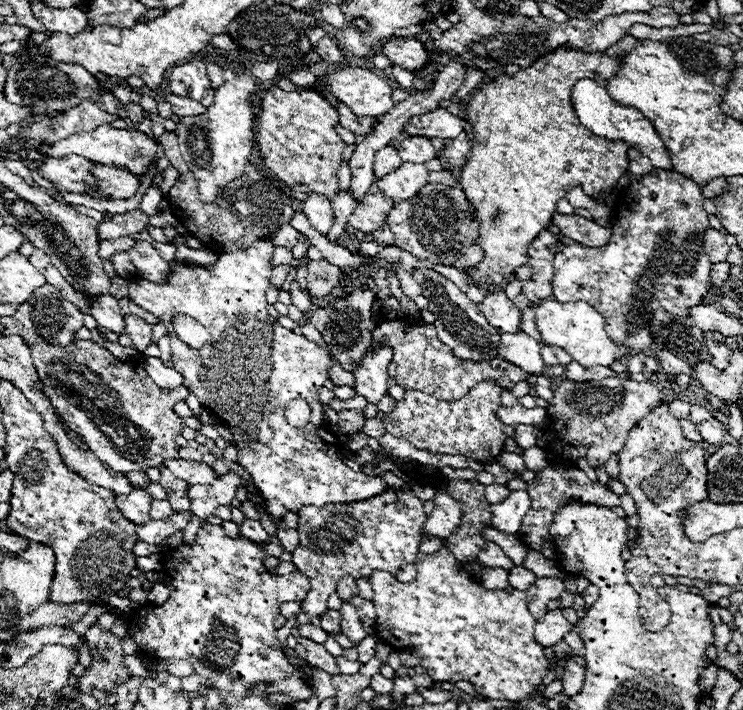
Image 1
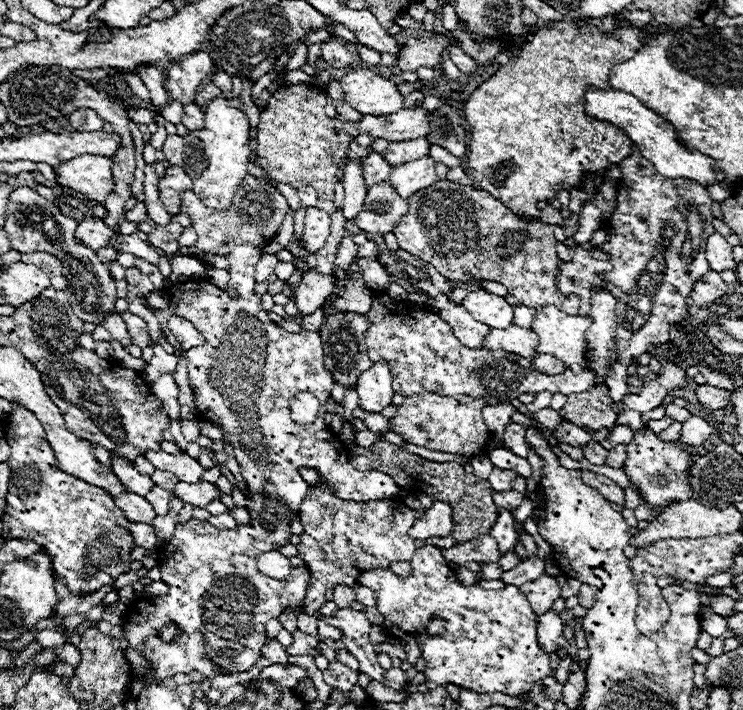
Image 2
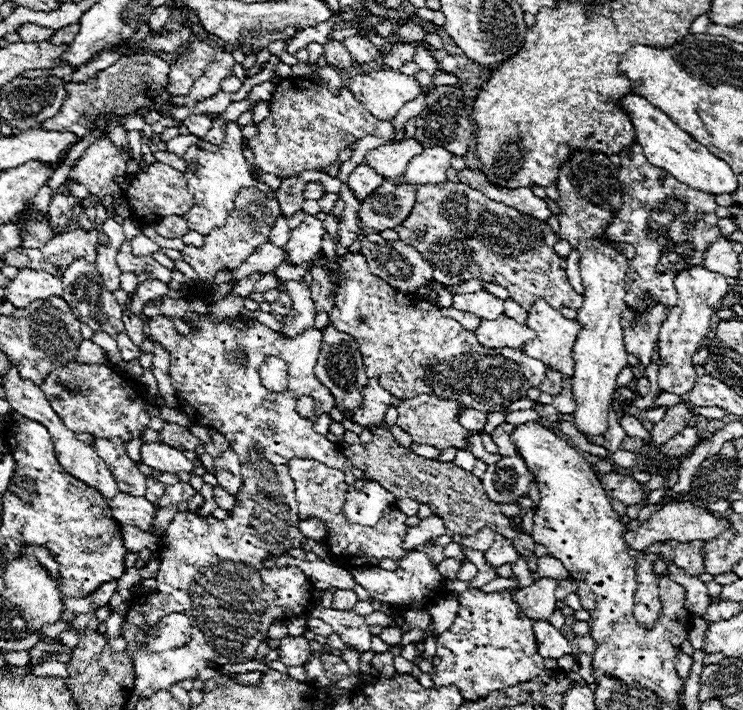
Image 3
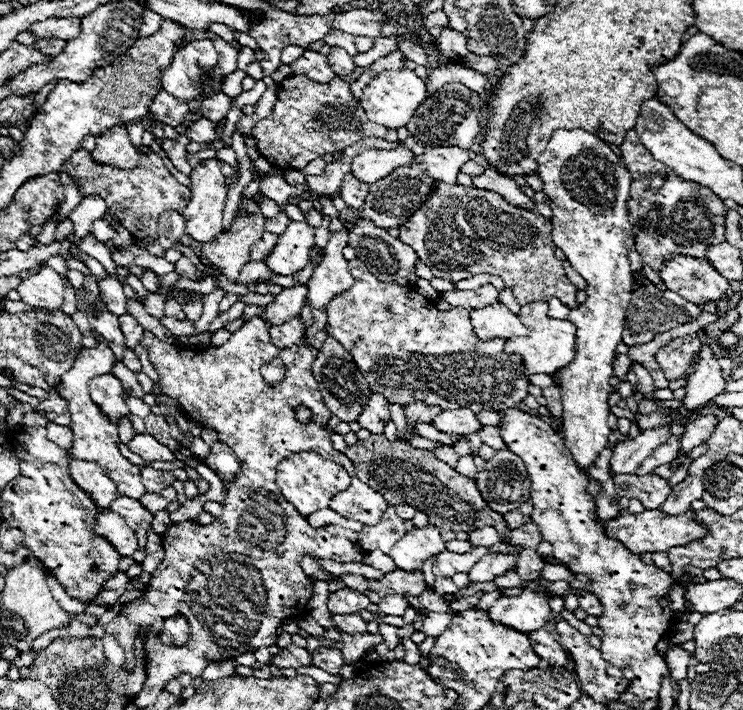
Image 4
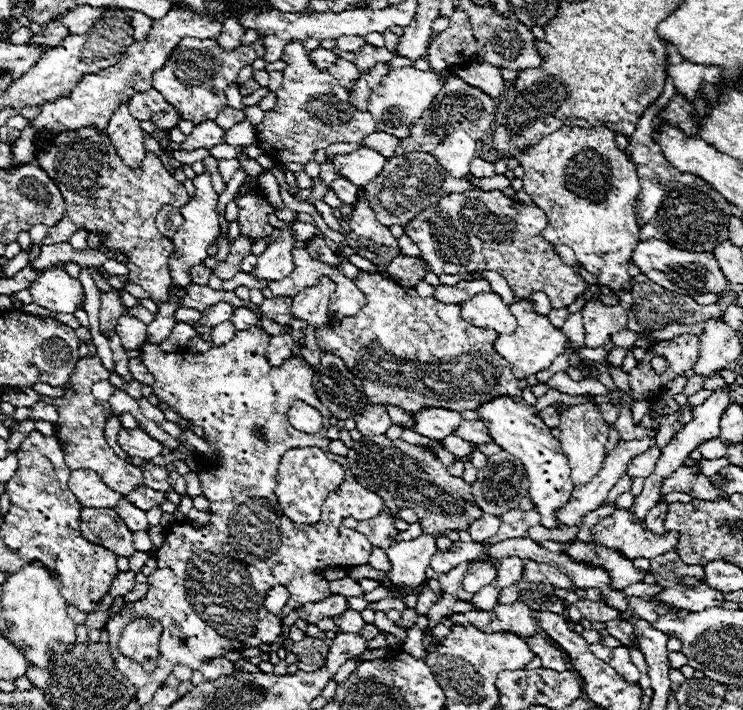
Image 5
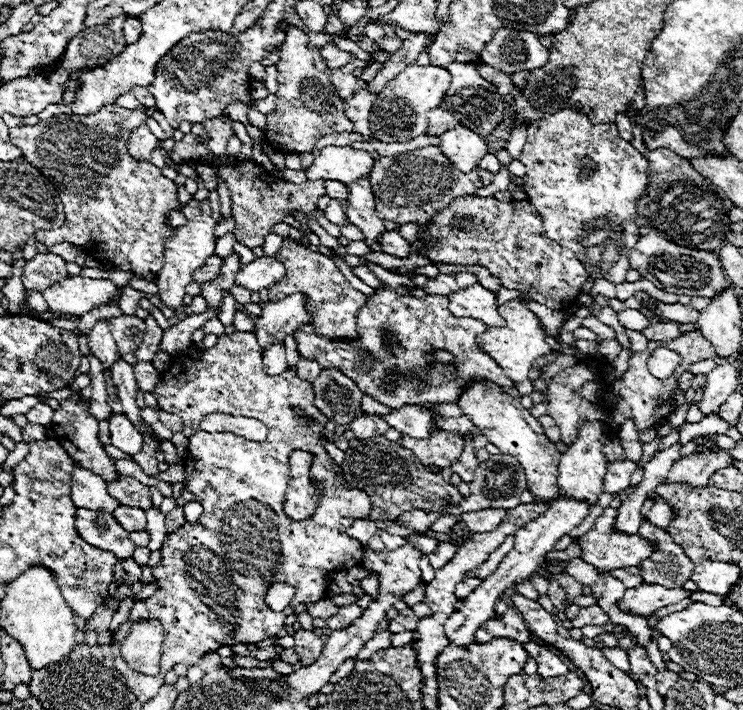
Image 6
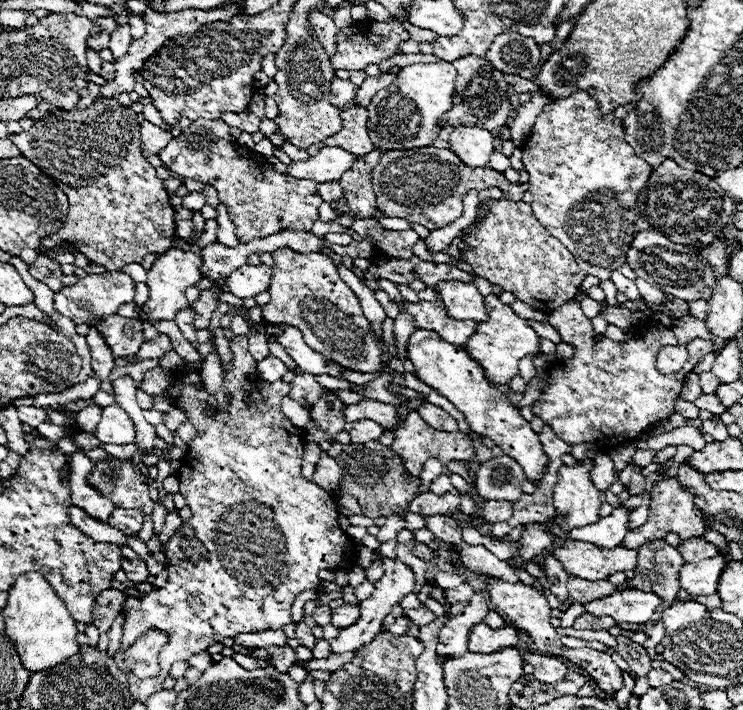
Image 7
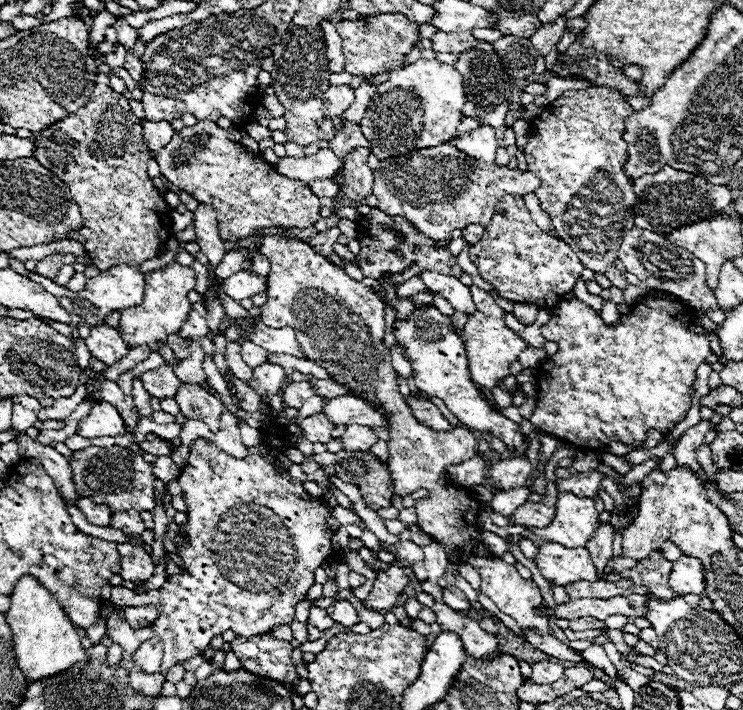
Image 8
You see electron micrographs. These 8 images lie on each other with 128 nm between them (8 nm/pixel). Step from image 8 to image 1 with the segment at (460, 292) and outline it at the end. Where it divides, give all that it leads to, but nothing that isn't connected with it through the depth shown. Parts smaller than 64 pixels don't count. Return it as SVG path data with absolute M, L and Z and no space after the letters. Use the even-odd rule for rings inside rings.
M518 330L516 334L502 334L498 356L524 368L526 372L540 374L544 370L544 362L540 356L540 342L526 332Z

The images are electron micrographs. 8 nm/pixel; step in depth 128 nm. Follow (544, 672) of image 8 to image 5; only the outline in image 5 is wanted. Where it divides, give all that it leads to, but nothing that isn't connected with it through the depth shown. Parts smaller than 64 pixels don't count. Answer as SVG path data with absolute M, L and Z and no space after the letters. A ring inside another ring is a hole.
M534 634L534 636L526 638L526 644L528 644L530 650L542 660L542 668L556 670L556 672L564 672L564 670L566 670L562 652L560 652L556 646L552 646L550 642L546 642L540 634Z

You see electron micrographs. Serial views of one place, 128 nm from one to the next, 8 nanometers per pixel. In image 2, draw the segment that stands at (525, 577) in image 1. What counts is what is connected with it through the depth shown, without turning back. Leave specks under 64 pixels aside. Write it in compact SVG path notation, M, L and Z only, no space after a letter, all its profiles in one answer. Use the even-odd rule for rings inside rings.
M532 556L526 562L520 562L514 570L504 572L502 582L512 584L512 586L522 586L526 582L540 578L542 574L544 574L544 560L538 556Z

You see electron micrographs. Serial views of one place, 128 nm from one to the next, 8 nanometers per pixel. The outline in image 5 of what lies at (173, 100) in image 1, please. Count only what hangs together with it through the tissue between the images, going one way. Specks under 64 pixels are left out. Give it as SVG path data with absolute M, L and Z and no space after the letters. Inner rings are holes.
M204 120L196 124L192 134L182 142L182 150L198 150L198 148L214 148L224 142L224 130L214 120Z

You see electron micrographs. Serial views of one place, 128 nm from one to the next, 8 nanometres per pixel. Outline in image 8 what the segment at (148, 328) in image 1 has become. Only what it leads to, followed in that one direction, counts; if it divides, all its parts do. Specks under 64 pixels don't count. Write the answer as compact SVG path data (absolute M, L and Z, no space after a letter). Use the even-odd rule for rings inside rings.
M104 324L90 328L90 336L86 338L86 346L88 346L92 358L96 358L108 366L116 364L120 358L124 358L128 354L128 346L120 338L118 330L104 326Z

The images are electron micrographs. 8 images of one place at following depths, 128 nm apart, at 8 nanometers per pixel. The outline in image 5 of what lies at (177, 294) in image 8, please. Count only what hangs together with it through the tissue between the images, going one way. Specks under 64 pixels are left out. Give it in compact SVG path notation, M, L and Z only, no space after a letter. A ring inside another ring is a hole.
M202 172L194 178L194 186L196 186L196 194L190 198L190 202L186 206L180 208L180 214L184 216L184 224L176 230L176 234L172 236L172 244L174 244L174 252L168 260L168 268L170 268L170 280L174 286L188 286L192 284L190 280L190 268L196 264L202 264L208 258L208 246L212 244L212 240L218 236L220 232L220 224L218 224L218 214L216 214L216 202L218 202L218 194L214 192L212 184L210 184L210 174Z

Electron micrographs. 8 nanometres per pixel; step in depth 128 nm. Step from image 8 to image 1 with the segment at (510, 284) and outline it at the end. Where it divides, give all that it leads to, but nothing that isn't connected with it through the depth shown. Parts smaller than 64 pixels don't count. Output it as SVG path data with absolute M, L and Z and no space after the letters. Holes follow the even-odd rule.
M426 184L412 200L396 204L396 210L392 210L388 216L388 226L396 238L394 246L404 252L410 252L420 260L428 260L432 264L442 266L454 266L456 270L464 272L468 268L474 268L484 258L482 248L476 244L480 236L476 210L468 202L462 188ZM542 230L536 240L526 250L528 262L514 270L514 276L524 282L522 294L540 304L542 300L552 298L552 260L558 252L558 242L550 230Z

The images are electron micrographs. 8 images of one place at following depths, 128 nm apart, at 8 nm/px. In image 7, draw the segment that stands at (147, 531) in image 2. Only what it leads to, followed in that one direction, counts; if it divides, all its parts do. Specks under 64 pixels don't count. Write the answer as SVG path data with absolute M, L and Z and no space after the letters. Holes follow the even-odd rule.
M68 506L68 516L72 520L72 524L76 524L76 528L80 528L86 536L90 536L92 540L100 540L100 542L112 542L112 544L120 544L124 546L126 544L126 538L120 530L112 528L110 524L106 522L100 522L100 520L92 520L82 508L78 506Z

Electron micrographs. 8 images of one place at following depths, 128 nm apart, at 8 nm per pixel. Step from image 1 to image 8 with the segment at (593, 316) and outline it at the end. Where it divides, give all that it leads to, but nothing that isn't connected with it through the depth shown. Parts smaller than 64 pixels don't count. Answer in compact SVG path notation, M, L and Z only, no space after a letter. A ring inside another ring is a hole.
M468 286L472 292L472 300L476 304L476 312L468 316L468 322L462 328L462 342L468 352L468 370L470 380L482 388L494 388L496 380L508 376L510 364L518 358L518 352L526 348L524 340L520 340L512 330L504 326L504 310L478 286Z

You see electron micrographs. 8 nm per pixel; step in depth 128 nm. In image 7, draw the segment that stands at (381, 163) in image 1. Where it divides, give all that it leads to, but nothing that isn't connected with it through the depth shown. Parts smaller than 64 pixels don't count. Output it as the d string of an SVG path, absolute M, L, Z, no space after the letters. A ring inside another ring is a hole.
M322 182L316 186L318 188L318 194L324 202L330 202L330 200L338 200L344 196L344 190L340 188L338 182Z

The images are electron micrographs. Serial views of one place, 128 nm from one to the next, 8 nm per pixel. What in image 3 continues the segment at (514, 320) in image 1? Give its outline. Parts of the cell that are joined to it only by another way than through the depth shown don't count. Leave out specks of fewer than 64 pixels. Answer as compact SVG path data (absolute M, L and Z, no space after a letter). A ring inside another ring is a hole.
M478 290L472 294L454 294L452 296L452 306L458 310L466 310L472 312L480 318L486 320L494 320L494 316L500 316L504 312L504 302L492 294L488 294L486 290Z

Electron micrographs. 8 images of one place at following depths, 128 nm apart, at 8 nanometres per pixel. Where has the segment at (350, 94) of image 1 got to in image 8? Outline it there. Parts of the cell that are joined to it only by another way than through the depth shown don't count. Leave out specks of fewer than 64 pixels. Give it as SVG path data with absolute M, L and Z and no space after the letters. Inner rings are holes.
M420 58L406 68L392 70L388 80L376 88L376 94L372 96L372 100L368 104L368 110L360 122L360 128L362 128L362 134L370 142L372 154L378 160L386 160L390 156L400 156L400 154L408 154L412 150L432 148L432 146L450 142L456 136L456 128L464 118L462 116L464 104L466 104L466 94L464 94L462 74L450 64Z

